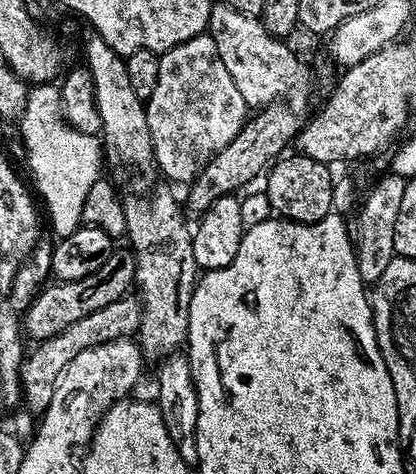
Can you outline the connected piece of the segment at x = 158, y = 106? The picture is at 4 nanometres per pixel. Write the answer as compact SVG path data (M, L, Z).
M204 33L163 51L159 55L162 72L159 72L159 79L156 80L155 91L145 103L155 165L170 179L183 184L197 178L201 167L205 166L220 148L226 147L235 139L250 112L250 107L229 75L228 68L220 62L214 62L214 47L215 41L209 33Z

